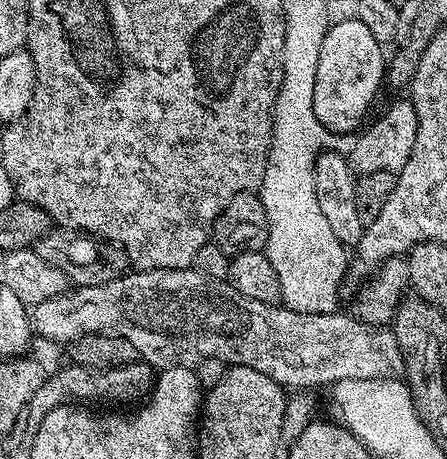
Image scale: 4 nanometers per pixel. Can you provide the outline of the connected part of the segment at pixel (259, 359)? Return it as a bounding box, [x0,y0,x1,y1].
[29,267,404,391]

